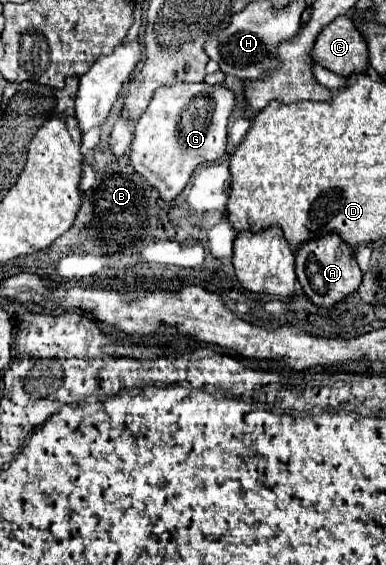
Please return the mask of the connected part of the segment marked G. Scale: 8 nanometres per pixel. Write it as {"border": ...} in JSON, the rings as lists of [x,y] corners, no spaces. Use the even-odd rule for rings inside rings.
{"border":[[[176,82],[160,86],[146,112],[136,122],[130,164],[164,200],[176,198],[196,166],[216,162],[226,152],[226,124],[234,106],[236,96],[224,84]]]}

